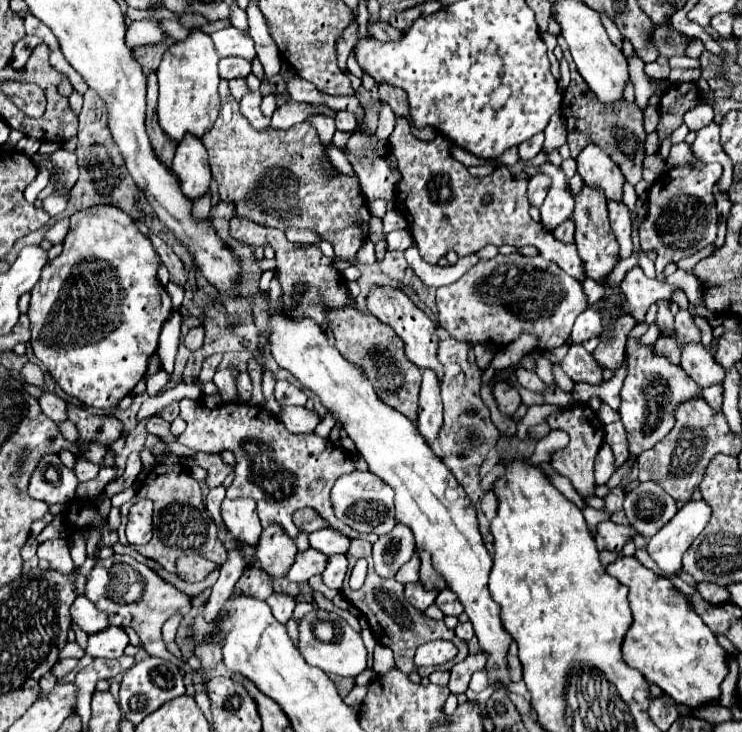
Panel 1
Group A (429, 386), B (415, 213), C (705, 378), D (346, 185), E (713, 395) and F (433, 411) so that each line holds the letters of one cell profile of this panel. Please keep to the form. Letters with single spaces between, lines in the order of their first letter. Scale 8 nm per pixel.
A F
B
C
D
E

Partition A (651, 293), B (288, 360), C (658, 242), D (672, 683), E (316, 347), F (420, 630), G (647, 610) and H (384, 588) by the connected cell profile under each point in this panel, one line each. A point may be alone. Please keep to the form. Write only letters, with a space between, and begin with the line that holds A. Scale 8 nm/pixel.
A
B E
C
D G
F H

